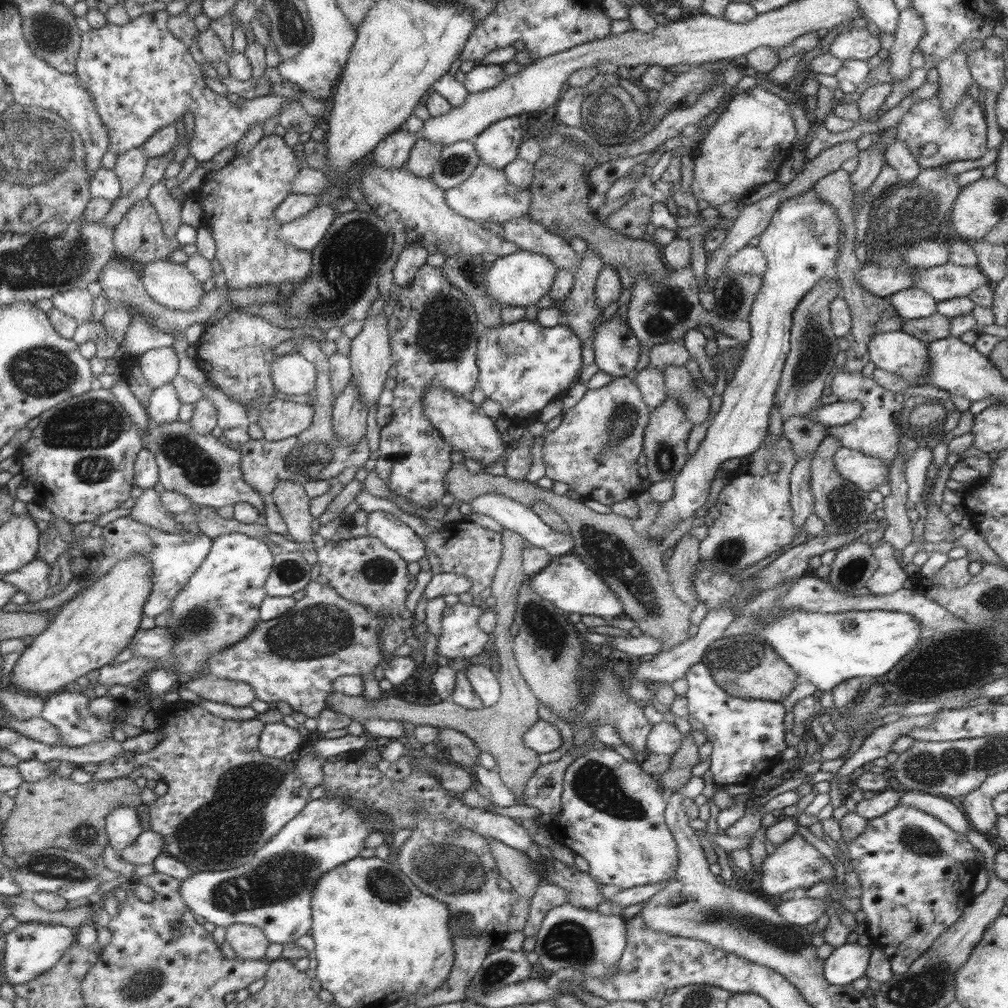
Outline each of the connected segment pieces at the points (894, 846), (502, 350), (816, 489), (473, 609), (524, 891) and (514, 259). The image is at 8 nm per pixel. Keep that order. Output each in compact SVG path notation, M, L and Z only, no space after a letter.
M898 804L882 816L870 819L859 836L844 844L844 850L862 890L859 900L860 909L865 914L865 934L871 945L879 946L886 954L894 974L902 975L939 934L962 916L963 909L974 899L971 885L981 867L975 861L975 849L964 834L951 830L917 808Z
M523 319L482 328L474 351L478 368L476 384L486 399L501 405L503 418L515 424L564 395L565 387L579 372L582 344L562 324L545 328L537 321Z
M827 434L820 441L811 459L809 486L814 498L814 513L823 520L824 532L827 534L854 531L875 510L875 505L867 499L868 493L862 491L857 485L847 482L834 469L833 455L841 447L837 437Z
M455 603L446 606L441 615L441 634L437 641L439 654L448 659L467 660L483 652L489 638L477 626L483 610L475 605Z
M489 837L485 839L498 875L511 885L511 890L516 896L516 902L512 904L512 916L508 920L507 933L521 931L528 915L528 902L539 883L539 875L531 870L531 861L526 853L498 840Z
M517 249L506 257L488 259L483 288L485 288L485 294L491 296L499 308L503 306L525 308L535 305L542 297L548 296L556 271L556 267L543 254Z

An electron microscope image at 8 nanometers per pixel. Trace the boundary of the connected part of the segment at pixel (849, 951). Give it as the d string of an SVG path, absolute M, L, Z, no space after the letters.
M846 942L834 950L822 962L823 978L831 985L843 986L864 976L871 946Z

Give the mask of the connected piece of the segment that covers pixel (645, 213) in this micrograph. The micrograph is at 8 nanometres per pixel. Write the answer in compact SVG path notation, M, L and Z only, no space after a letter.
M636 195L625 205L609 213L603 223L625 236L641 239L646 237L645 226L650 220L650 210L655 202L647 195Z

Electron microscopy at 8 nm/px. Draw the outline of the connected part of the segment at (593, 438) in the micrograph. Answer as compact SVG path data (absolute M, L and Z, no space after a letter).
M631 375L614 377L597 390L587 390L573 408L563 412L561 421L553 431L543 433L542 462L544 475L555 482L564 482L583 499L597 500L608 509L614 502L638 495L642 478L637 473L636 458L641 454L643 431L651 410L645 405L638 386Z

